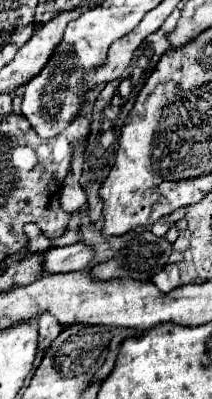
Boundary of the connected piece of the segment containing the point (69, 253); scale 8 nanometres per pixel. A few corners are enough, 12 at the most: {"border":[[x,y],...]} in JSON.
{"border":[[78,241],[48,251],[48,273],[82,271],[94,247]]}

